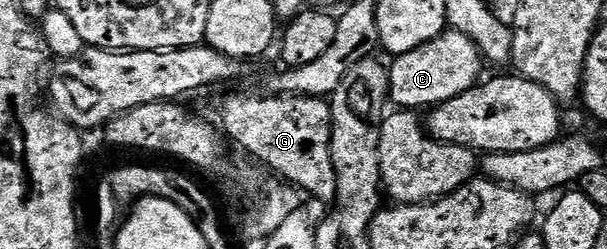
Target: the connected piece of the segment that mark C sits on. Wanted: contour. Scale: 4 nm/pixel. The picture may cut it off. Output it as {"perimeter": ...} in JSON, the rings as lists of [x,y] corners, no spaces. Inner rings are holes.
{"perimeter":[[[448,29],[446,32],[438,34],[432,42],[421,44],[421,48],[413,48],[413,52],[398,55],[392,62],[395,63],[390,63],[389,66],[390,101],[394,105],[396,102],[396,107],[416,112],[422,111],[422,106],[434,108],[443,102],[461,96],[466,90],[472,90],[480,81],[479,73],[485,68],[483,55],[479,53],[473,40],[454,29]]]}

